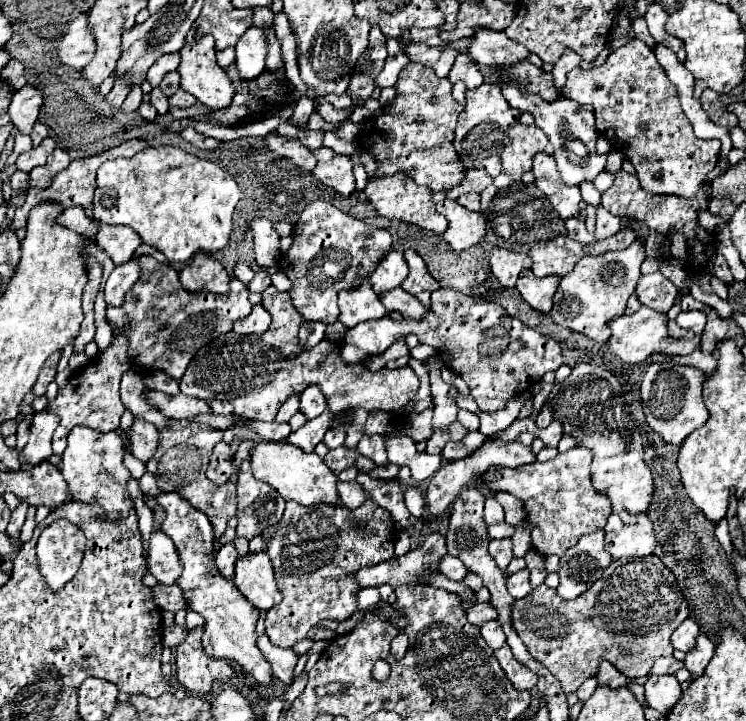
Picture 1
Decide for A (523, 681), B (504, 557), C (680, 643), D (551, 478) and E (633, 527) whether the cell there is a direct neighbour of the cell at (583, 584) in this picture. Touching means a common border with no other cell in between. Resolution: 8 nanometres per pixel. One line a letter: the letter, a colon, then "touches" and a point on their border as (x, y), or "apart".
A: apart
B: apart
C: apart
D: touches (579, 539)
E: touches (604, 545)

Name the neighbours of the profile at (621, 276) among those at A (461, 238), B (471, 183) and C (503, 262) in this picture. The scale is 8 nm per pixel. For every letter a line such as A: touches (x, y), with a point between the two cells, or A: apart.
A: apart
B: apart
C: apart

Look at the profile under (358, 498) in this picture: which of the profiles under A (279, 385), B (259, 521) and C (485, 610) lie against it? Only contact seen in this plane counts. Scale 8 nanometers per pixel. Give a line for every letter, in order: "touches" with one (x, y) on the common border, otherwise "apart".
A: apart
B: apart
C: apart

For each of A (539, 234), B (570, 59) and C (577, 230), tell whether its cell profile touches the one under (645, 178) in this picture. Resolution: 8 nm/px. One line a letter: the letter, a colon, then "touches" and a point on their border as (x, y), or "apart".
A: apart
B: touches (566, 76)
C: apart

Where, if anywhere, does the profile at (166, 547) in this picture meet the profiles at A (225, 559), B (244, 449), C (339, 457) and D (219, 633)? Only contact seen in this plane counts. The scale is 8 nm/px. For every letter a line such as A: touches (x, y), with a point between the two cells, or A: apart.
A: apart
B: apart
C: apart
D: touches (176, 550)

